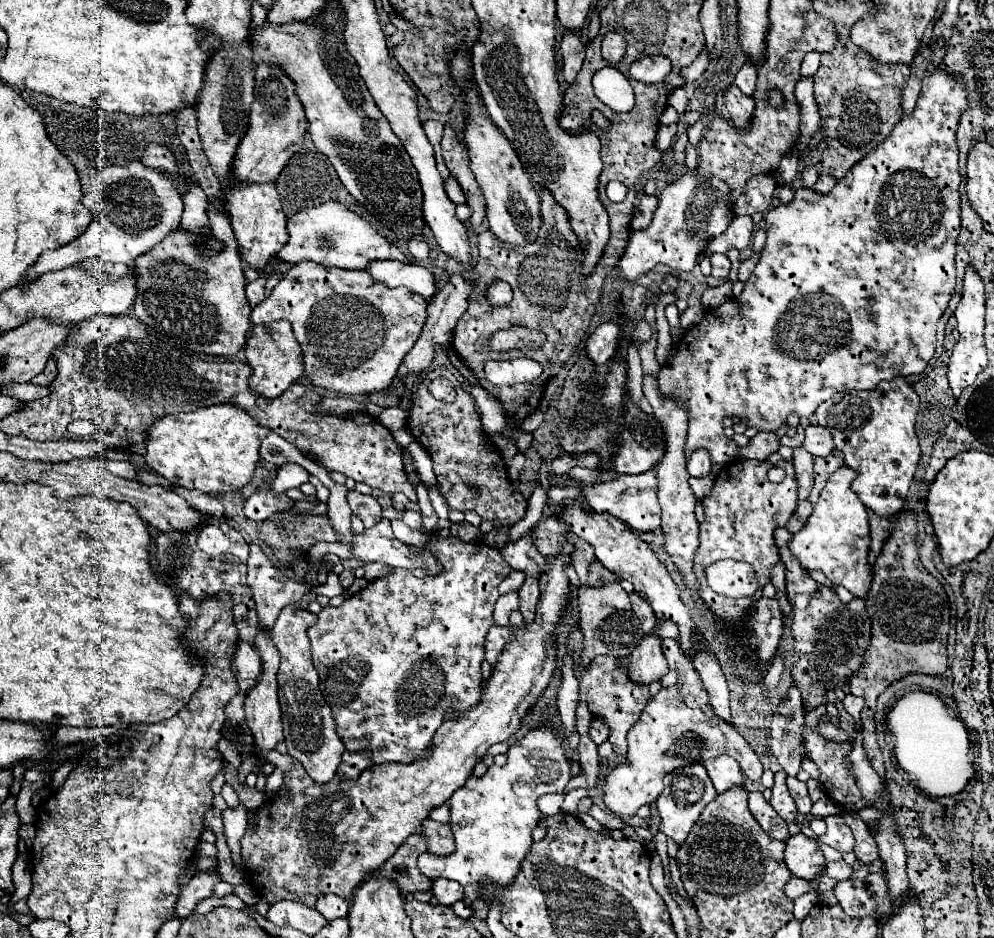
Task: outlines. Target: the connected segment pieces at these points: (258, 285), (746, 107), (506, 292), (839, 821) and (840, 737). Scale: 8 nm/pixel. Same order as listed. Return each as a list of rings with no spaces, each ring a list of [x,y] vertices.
[[[262,273],[262,277],[258,277],[256,281],[246,285],[246,297],[250,301],[252,307],[256,307],[260,301],[264,301],[264,283],[266,283],[266,273]]]
[[[730,85],[728,93],[726,93],[726,107],[730,111],[732,123],[738,129],[748,129],[748,125],[752,121],[752,115],[754,115],[754,107],[756,107],[754,99],[746,97],[736,85]]]
[[[500,281],[500,283],[492,283],[492,285],[488,287],[488,301],[490,301],[492,305],[500,307],[500,305],[506,305],[510,299],[512,299],[512,289],[510,289],[508,283]]]
[[[828,815],[828,817],[824,817],[824,821],[828,825],[828,831],[826,831],[826,835],[820,837],[820,843],[826,843],[840,853],[852,851],[854,835],[852,835],[850,827],[844,823],[844,819],[840,815]]]
[[[820,719],[818,721],[818,733],[828,739],[828,741],[836,741],[836,743],[842,743],[842,741],[848,741],[848,735],[838,727],[838,725],[832,725],[828,719]]]

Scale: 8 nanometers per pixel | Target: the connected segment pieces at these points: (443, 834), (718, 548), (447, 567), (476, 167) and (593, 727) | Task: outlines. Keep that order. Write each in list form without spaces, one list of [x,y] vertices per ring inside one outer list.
[[[426,819],[420,825],[420,831],[424,833],[428,841],[428,851],[434,855],[452,855],[456,851],[454,847],[454,835],[448,823],[438,823],[432,819]]]
[[[732,461],[724,465],[714,481],[712,493],[702,503],[706,519],[700,525],[700,547],[694,553],[694,573],[700,581],[698,595],[702,597],[704,605],[732,631],[740,631],[740,625],[748,623],[748,609],[752,609],[752,605],[762,597],[762,589],[758,589],[752,597],[726,599],[706,585],[704,569],[720,559],[748,561],[758,573],[760,587],[770,583],[770,569],[776,565],[776,561],[780,561],[778,549],[774,545],[774,531],[778,527],[786,527],[798,505],[792,463],[778,463],[778,467],[786,473],[782,483],[768,481],[768,471],[772,467],[774,465],[770,461]]]
[[[430,533],[430,549],[436,553],[438,561],[444,563],[444,571],[436,577],[422,577],[416,579],[410,569],[396,569],[392,575],[380,577],[370,581],[360,593],[354,597],[346,599],[340,607],[326,605],[318,613],[316,625],[308,629],[308,639],[312,645],[312,663],[318,671],[320,677],[320,691],[324,695],[324,701],[332,709],[332,717],[336,719],[336,733],[340,735],[346,751],[370,751],[374,763],[412,763],[416,759],[424,759],[428,755],[428,749],[432,747],[432,737],[436,729],[442,725],[442,719],[450,707],[454,707],[458,713],[464,709],[474,707],[480,703],[480,685],[482,685],[482,673],[480,673],[480,663],[484,659],[484,639],[488,629],[492,627],[492,613],[494,613],[494,603],[498,599],[498,585],[504,577],[510,575],[510,565],[502,559],[498,549],[490,549],[484,543],[462,543],[454,537],[442,539],[436,533]]]
[[[472,83],[466,87],[466,105],[468,105],[468,123],[466,123],[466,147],[470,151],[470,169],[474,171],[484,197],[486,197],[486,217],[490,231],[500,237],[500,241],[510,245],[528,245],[534,243],[540,229],[540,197],[526,177],[520,159],[516,157],[512,143],[498,131],[498,127],[484,117],[484,105],[480,105],[480,93]]]
[[[594,715],[592,723],[590,723],[590,737],[592,737],[592,741],[596,745],[602,745],[604,741],[608,741],[608,735],[610,735],[610,729],[608,729],[606,721],[600,715]]]

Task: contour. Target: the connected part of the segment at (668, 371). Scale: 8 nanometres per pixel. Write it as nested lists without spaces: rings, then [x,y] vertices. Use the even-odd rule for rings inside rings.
[[[928,63],[924,79],[922,79],[922,91],[918,97],[918,103],[912,111],[912,115],[902,117],[900,123],[892,129],[892,135],[888,135],[868,157],[864,157],[860,163],[856,163],[844,179],[836,183],[836,187],[828,193],[816,193],[812,189],[798,189],[792,205],[780,205],[766,213],[766,245],[760,257],[760,263],[756,265],[754,273],[746,281],[746,287],[740,297],[734,297],[734,301],[726,301],[724,305],[716,309],[708,309],[704,319],[690,327],[686,335],[680,341],[676,357],[670,361],[670,365],[662,367],[658,373],[658,385],[660,393],[664,397],[676,399],[684,405],[688,405],[688,437],[684,445],[684,457],[688,457],[698,451],[706,449],[710,453],[712,463],[724,465],[732,461],[732,453],[736,453],[738,445],[724,435],[724,417],[740,417],[746,425],[758,429],[758,431],[776,431],[786,425],[788,413],[798,413],[804,417],[810,417],[820,403],[828,401],[834,393],[840,391],[852,391],[852,389],[876,389],[880,381],[892,381],[896,377],[910,377],[924,371],[928,361],[934,355],[936,349],[936,323],[942,317],[942,313],[948,307],[948,301],[954,295],[956,289],[956,269],[954,269],[954,253],[956,253],[956,239],[960,233],[960,173],[958,173],[958,145],[956,145],[956,127],[960,121],[960,115],[968,107],[968,91],[962,81],[956,81],[944,67]]]

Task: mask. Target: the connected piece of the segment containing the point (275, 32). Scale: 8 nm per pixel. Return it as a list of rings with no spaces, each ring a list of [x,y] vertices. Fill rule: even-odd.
[[[264,21],[262,27],[254,23],[250,25],[250,45],[256,63],[278,65],[294,81],[296,95],[306,111],[310,137],[314,145],[330,159],[348,193],[398,237],[410,239],[414,237],[414,233],[424,233],[426,225],[422,219],[422,187],[418,181],[418,173],[410,161],[410,155],[406,153],[400,139],[394,135],[386,117],[380,113],[372,95],[368,93],[364,79],[358,73],[358,65],[348,53],[344,41],[314,23],[288,21],[284,25],[272,25]]]

